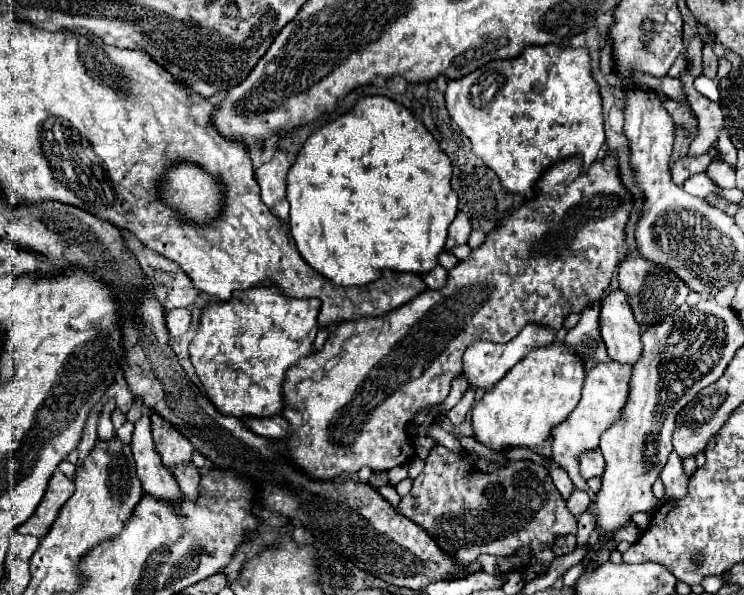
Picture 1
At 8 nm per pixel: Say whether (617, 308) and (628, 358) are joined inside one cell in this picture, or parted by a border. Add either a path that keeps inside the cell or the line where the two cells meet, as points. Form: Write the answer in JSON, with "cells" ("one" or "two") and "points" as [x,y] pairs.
{"cells":"one","points":[[618,333]]}

